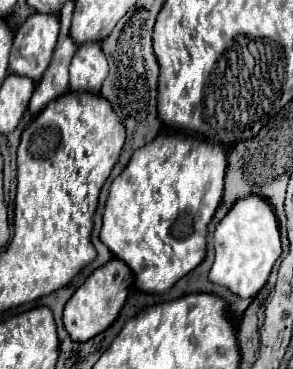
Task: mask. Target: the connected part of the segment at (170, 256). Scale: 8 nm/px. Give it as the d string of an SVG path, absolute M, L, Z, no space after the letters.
M166 133L138 149L126 169L114 179L104 209L100 239L118 259L122 259L132 269L136 287L140 291L166 293L178 279L200 265L206 255L208 225L224 193L226 165L226 153L218 143L206 143L184 133Z

